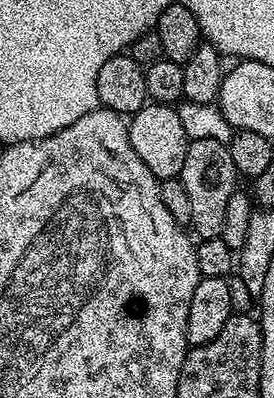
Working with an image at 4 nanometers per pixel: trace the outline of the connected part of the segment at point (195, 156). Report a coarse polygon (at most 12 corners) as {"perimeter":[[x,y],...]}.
{"perimeter":[[197,139],[177,180],[189,195],[190,228],[221,237],[241,181],[230,148]]}

